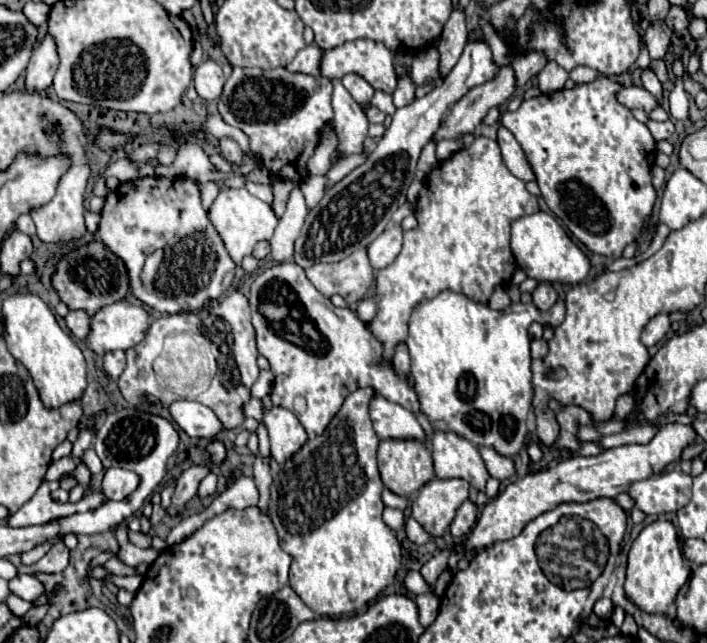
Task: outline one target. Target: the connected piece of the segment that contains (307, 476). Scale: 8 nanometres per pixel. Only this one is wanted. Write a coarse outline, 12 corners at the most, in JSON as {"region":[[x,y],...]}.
{"region":[[374,388],[270,486],[290,588],[320,616],[388,588]]}

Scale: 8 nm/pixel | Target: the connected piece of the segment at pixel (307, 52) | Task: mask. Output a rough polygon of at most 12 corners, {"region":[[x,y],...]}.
{"region":[[318,46],[302,48],[286,66],[290,72],[320,76]]}

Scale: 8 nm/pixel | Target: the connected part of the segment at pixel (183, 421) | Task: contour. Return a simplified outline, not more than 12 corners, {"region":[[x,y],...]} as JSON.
{"region":[[178,400],[170,414],[190,438],[224,430],[200,402]]}

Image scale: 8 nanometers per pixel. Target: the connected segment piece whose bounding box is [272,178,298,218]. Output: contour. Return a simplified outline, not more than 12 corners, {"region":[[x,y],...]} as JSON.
{"region":[[272,180],[272,210],[282,218],[288,196],[298,184]]}

